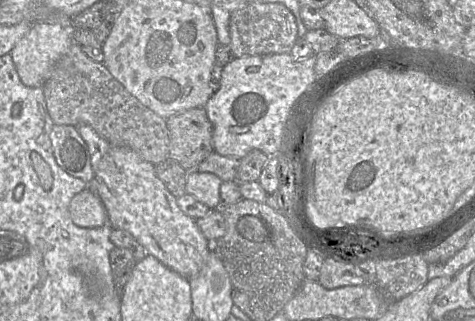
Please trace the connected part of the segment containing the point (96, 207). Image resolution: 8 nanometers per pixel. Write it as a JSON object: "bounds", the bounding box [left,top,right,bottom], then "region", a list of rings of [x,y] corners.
{"bounds":[69,187,109,228],"region":[[[88,187],[73,197],[69,212],[73,223],[82,228],[101,227],[109,221],[103,202]]]}

